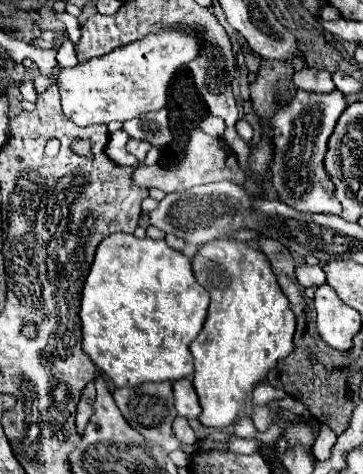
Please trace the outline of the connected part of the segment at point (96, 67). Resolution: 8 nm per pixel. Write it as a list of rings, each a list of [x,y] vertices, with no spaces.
[[[158,31],[130,45],[118,47],[108,55],[62,69],[56,85],[62,97],[62,111],[76,125],[96,125],[110,121],[128,121],[146,111],[156,111],[166,105],[168,87],[174,73],[190,63],[200,51],[202,39],[188,31]]]

